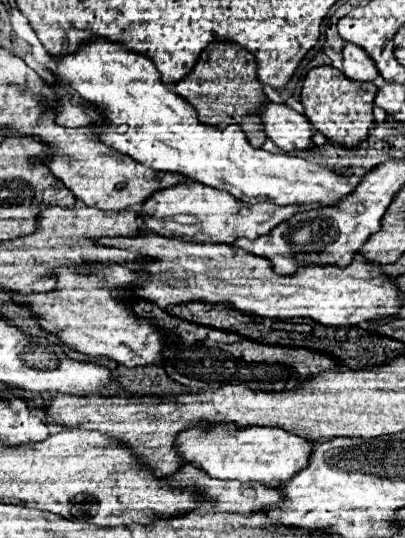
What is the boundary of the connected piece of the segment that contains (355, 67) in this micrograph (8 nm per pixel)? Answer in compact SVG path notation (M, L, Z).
M351 43L343 49L343 73L353 81L375 81L379 77L379 71L369 55Z

